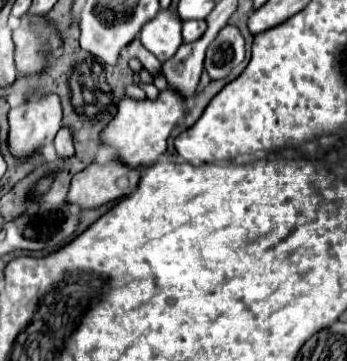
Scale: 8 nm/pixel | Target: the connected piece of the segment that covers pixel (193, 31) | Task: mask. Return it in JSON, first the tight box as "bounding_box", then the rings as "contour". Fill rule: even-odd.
{"bounding_box":[182,21,208,43],"contour":[[[184,21],[184,25],[182,25],[182,39],[184,39],[184,43],[198,41],[204,35],[206,27],[208,27],[206,21]]]}

